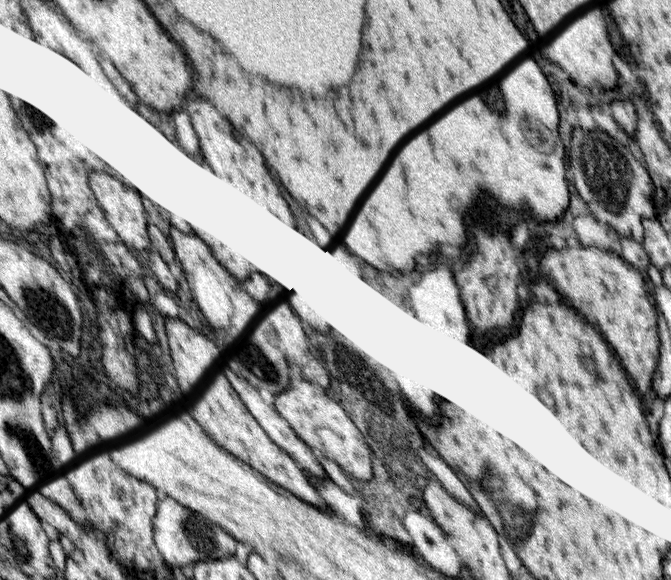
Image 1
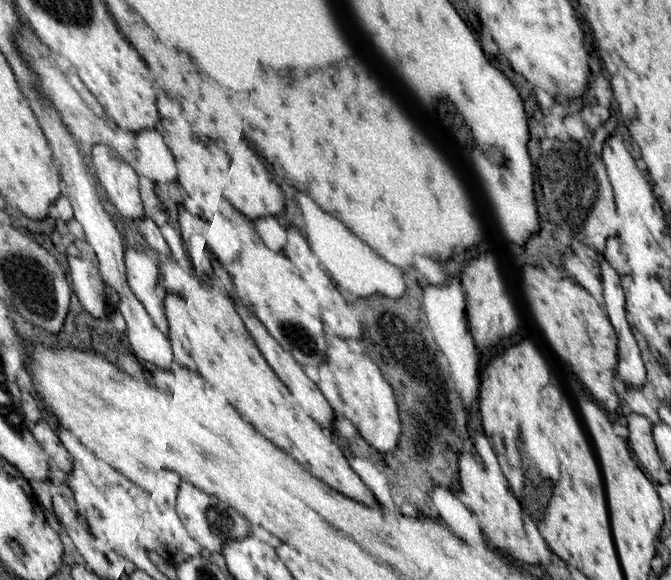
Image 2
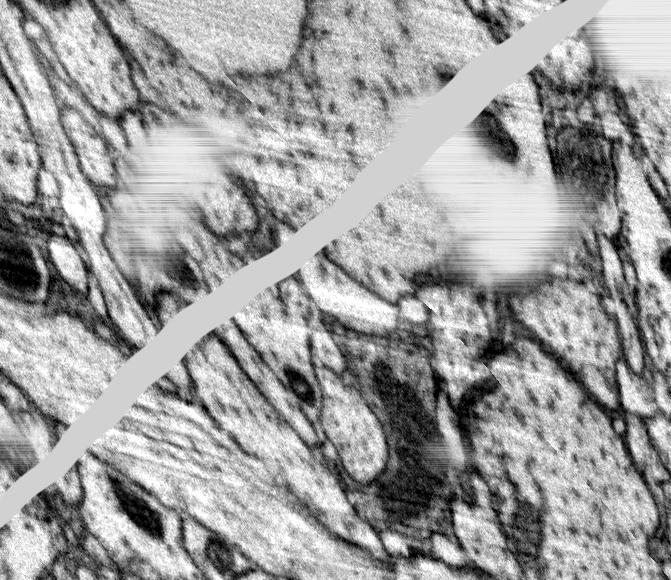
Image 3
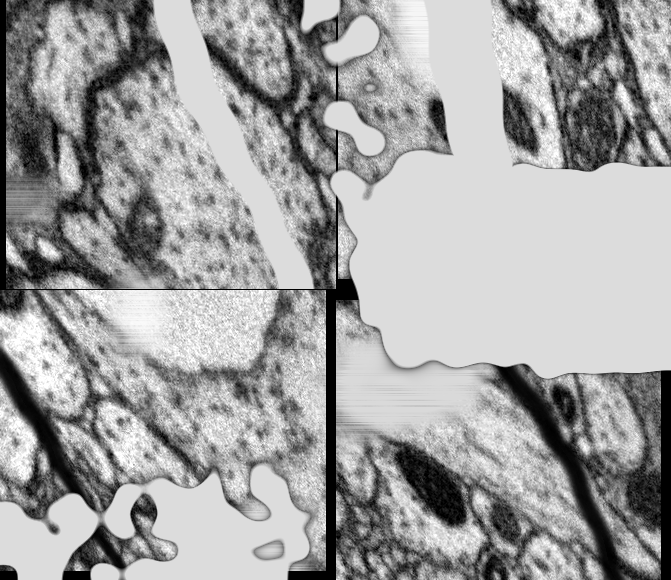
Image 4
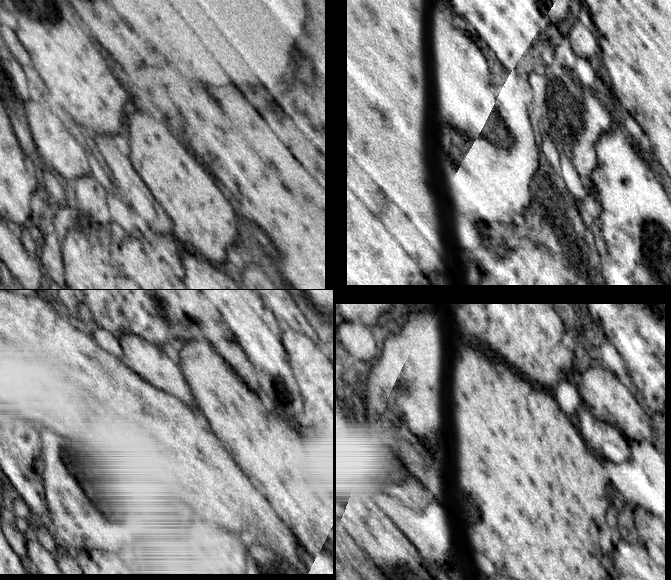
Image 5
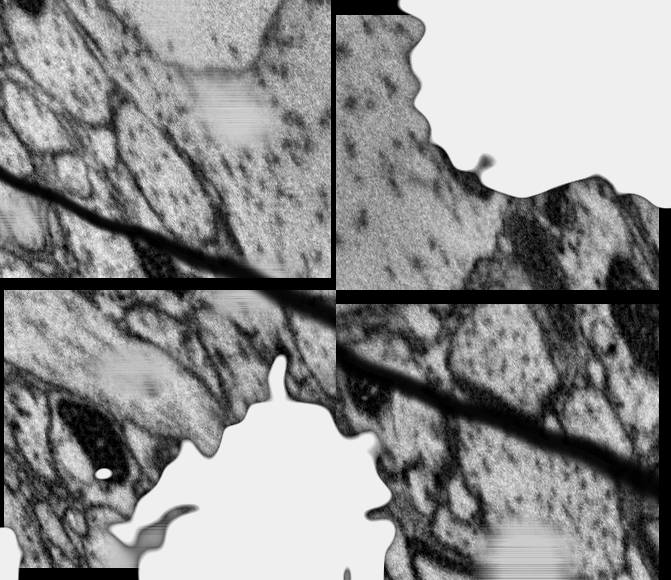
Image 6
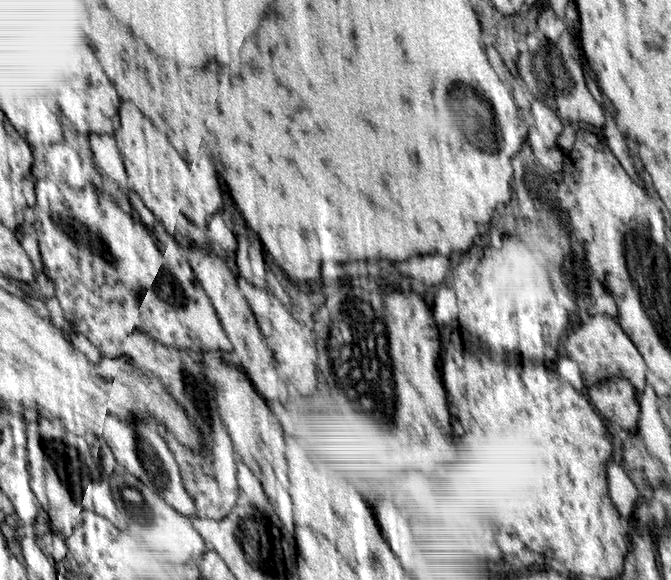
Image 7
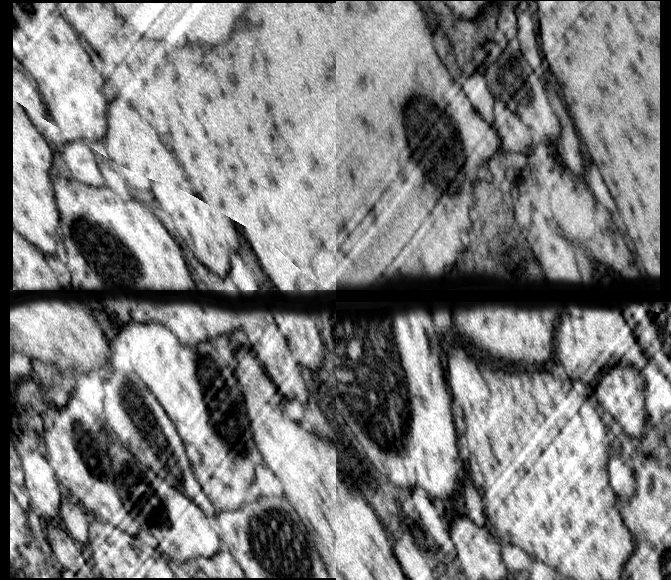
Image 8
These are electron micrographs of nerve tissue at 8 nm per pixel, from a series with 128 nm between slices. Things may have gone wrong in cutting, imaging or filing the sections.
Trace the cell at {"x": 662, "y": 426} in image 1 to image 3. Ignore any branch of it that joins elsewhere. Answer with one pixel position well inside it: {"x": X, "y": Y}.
{"x": 645, "y": 456}

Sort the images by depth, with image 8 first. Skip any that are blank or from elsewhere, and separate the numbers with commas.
8, 7, 6, 5, 4, 3, 2, 1

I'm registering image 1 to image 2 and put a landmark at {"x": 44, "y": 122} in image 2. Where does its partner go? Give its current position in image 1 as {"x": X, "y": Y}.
{"x": 29, "y": 137}

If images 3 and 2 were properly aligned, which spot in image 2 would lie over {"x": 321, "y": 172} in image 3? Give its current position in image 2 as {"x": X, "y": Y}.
{"x": 368, "y": 163}

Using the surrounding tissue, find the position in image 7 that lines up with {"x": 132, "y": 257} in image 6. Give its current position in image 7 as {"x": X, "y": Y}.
{"x": 127, "y": 299}

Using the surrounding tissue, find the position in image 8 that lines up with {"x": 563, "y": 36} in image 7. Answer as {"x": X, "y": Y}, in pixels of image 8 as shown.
{"x": 533, "y": 57}

